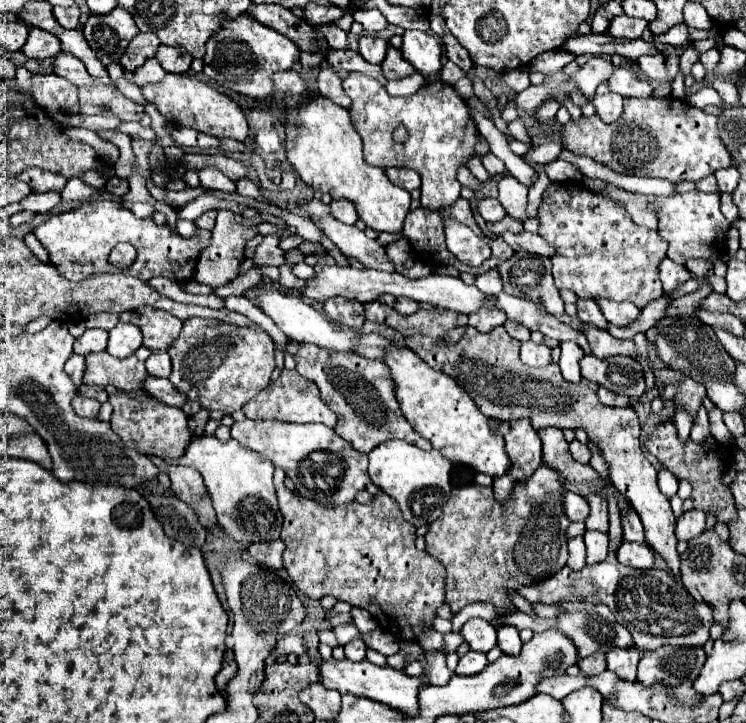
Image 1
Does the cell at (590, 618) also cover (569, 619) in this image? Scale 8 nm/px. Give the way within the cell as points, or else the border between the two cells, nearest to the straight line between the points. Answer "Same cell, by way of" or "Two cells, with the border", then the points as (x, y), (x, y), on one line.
Same cell, by way of (579, 617)

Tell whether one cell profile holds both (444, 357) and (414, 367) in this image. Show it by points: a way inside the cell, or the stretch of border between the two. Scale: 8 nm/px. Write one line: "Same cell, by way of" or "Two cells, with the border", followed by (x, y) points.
Two cells, with the border (404, 345), (410, 348), (425, 364), (449, 375), (469, 394), (473, 402), (477, 404), (477, 408), (488, 417)

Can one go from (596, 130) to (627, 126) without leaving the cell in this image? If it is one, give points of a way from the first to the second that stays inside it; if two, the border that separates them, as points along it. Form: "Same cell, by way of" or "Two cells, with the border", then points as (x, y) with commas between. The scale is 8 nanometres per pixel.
Same cell, by way of (610, 128)

